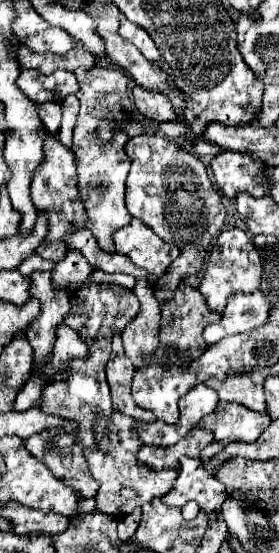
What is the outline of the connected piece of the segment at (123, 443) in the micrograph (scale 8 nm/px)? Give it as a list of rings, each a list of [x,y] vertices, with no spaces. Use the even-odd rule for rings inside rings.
[[[114,411],[108,417],[96,417],[92,431],[96,447],[84,449],[84,457],[94,479],[100,483],[100,491],[96,495],[96,509],[100,513],[122,519],[136,507],[142,507],[144,503],[152,501],[154,497],[162,497],[172,489],[178,475],[174,469],[152,471],[152,467],[144,467],[138,463],[136,451],[140,451],[142,443],[136,435],[136,421],[132,417],[120,411]]]

